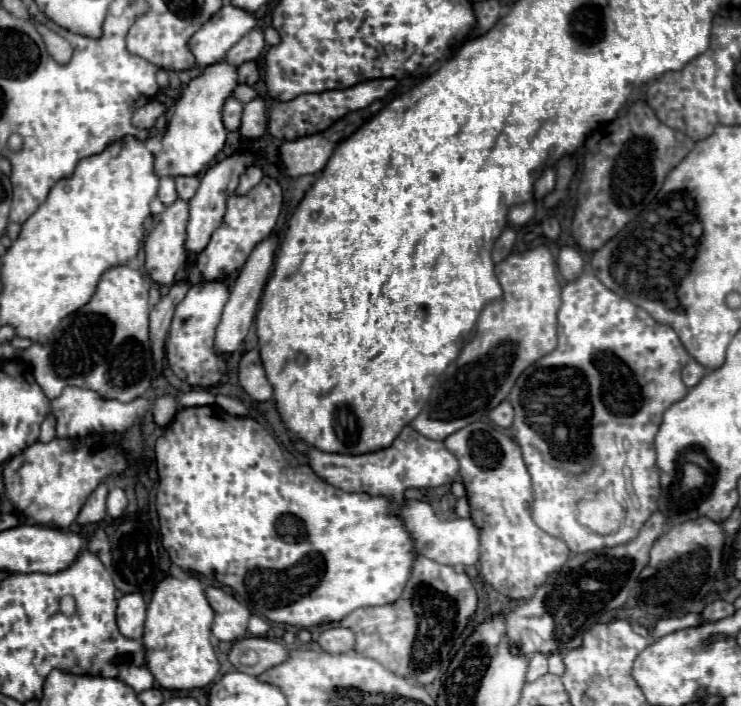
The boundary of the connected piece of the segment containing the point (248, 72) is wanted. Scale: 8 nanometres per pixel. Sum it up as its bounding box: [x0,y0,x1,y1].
[238,61,260,85]

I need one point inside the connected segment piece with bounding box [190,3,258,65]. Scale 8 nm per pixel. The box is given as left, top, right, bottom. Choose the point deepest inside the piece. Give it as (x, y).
(230, 24)

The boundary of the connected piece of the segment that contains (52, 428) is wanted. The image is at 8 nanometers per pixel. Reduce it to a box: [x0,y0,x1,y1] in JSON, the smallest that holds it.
[40,415,56,443]

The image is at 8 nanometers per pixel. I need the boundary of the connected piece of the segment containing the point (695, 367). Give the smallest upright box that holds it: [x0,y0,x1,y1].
[682,361,704,387]

